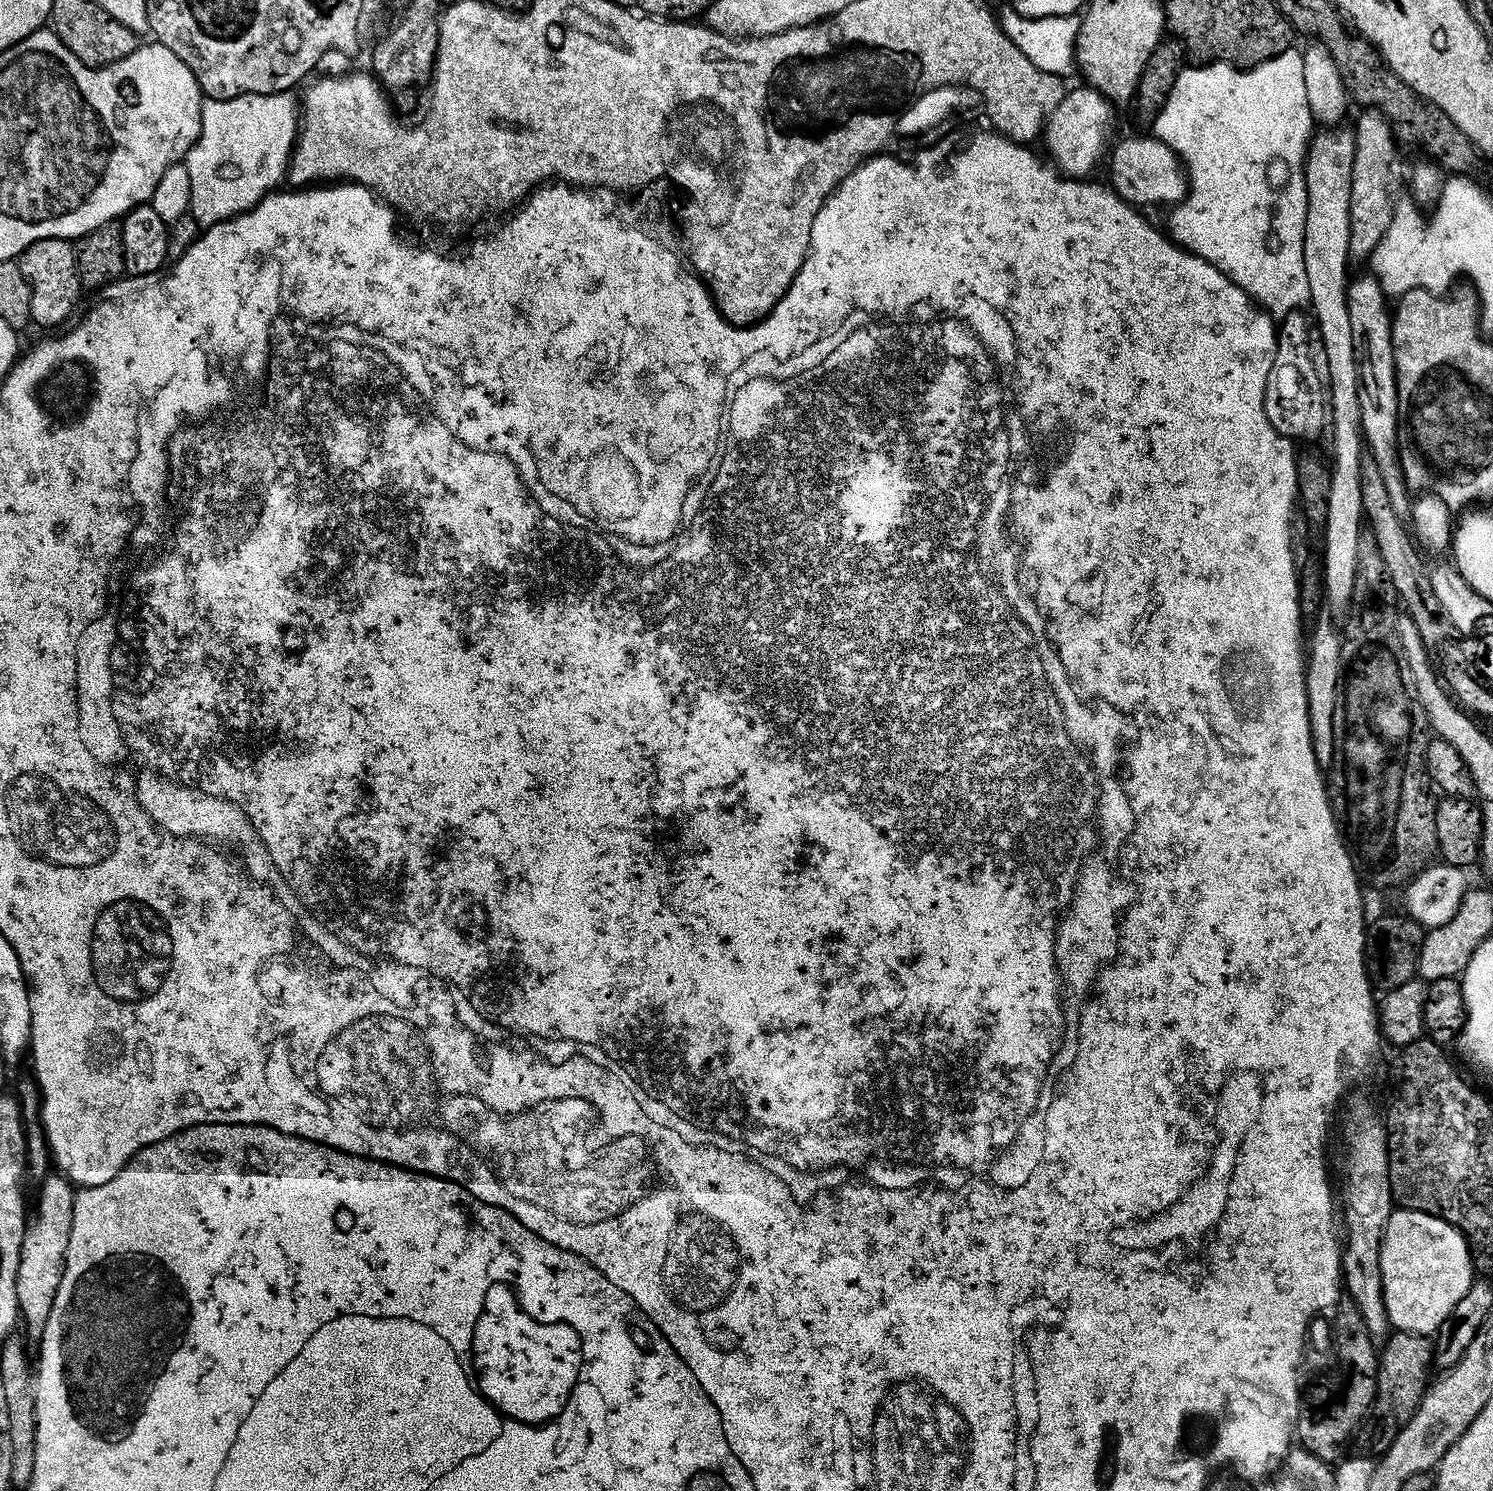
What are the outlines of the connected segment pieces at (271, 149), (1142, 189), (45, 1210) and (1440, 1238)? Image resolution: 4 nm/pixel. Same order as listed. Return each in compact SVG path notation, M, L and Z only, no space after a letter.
M286 92L274 94L246 94L229 100L205 99L200 105L200 136L192 143L192 149L183 158L183 165L188 181L188 197L190 199L190 216L200 223L200 226L219 224L221 220L227 220L233 216L239 216L241 212L247 212L255 204L260 203L265 196L269 195L277 187L279 180L285 179L290 163L290 153L298 139L298 104L292 101L293 97Z
M1130 136L1117 144L1112 154L1110 184L1121 200L1133 206L1160 201L1177 204L1187 196L1190 187L1179 156L1155 136Z
M63 1175L48 1176L44 1185L40 1188L40 1197L36 1200L36 1213L31 1213L24 1230L24 1241L22 1242L22 1254L18 1266L18 1306L20 1307L20 1320L28 1327L26 1336L29 1341L39 1341L44 1333L46 1322L50 1318L50 1310L54 1306L54 1298L58 1286L62 1282L64 1273L64 1255L70 1242L70 1230L72 1229L72 1198L74 1188Z
M1402 1207L1392 1211L1386 1222L1384 1236L1380 1239L1380 1270L1389 1325L1395 1331L1413 1332L1419 1336L1428 1336L1440 1329L1454 1306L1458 1306L1458 1298L1462 1298L1466 1290L1470 1290L1474 1279L1474 1261L1468 1239L1442 1218Z

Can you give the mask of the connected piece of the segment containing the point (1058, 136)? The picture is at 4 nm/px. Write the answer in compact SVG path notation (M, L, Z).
M1081 86L1069 87L1062 102L1050 113L1042 129L1042 141L1048 147L1051 163L1065 177L1084 178L1087 172L1100 160L1104 152L1104 143L1108 140L1108 127L1112 124L1112 108L1107 96L1095 88Z

